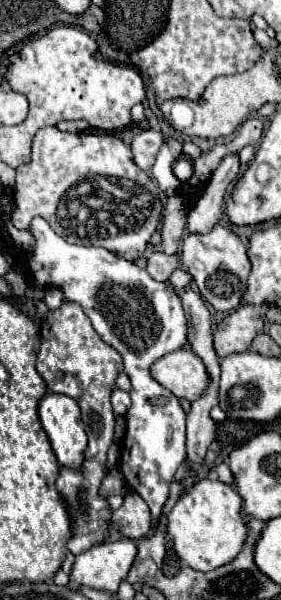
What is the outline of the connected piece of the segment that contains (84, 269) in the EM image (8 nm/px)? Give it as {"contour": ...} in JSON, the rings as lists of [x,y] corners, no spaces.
{"contour":[[[37,216],[27,230],[35,238],[31,256],[27,258],[33,284],[41,290],[55,286],[63,292],[63,300],[79,304],[101,340],[115,348],[123,358],[125,374],[129,376],[133,388],[131,408],[127,412],[127,432],[121,450],[121,470],[127,484],[139,492],[151,508],[155,522],[169,496],[173,476],[187,458],[185,412],[177,396],[149,376],[149,366],[159,356],[179,350],[187,342],[187,324],[179,296],[171,284],[153,280],[143,268],[115,256],[113,252],[107,252],[105,248],[69,244],[53,232],[45,218]]]}

